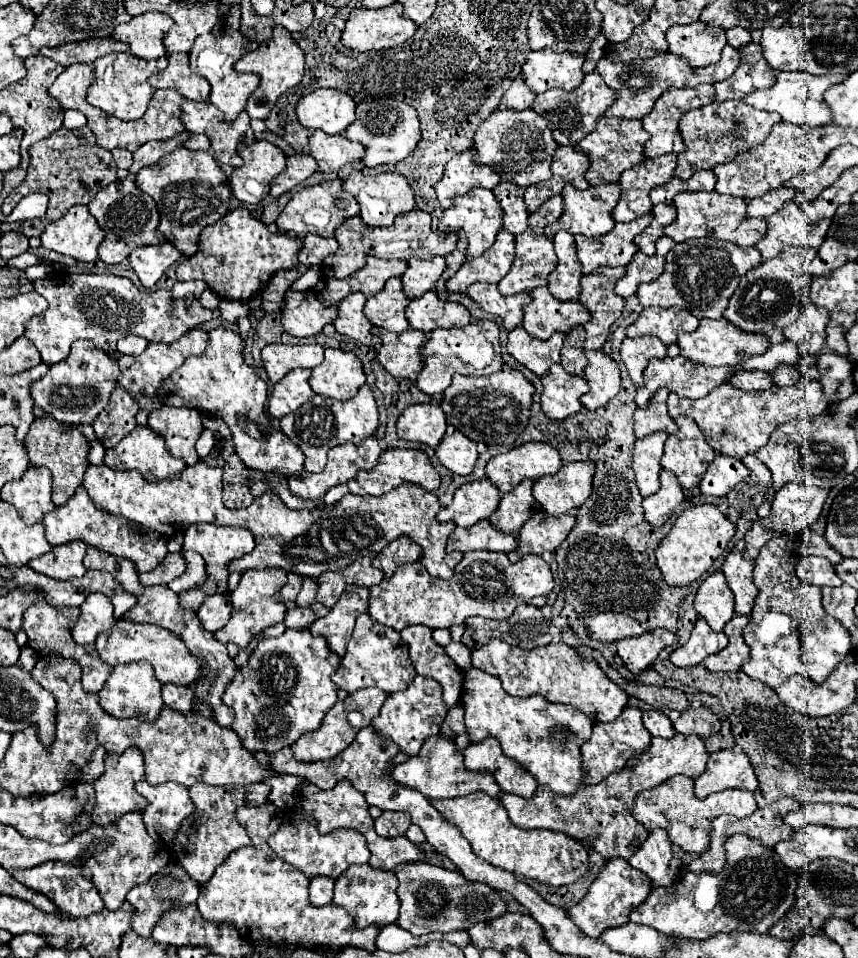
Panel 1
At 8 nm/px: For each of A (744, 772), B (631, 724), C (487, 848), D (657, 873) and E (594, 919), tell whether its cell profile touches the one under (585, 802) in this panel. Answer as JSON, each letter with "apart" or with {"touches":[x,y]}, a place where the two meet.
{"A":{"touches":[705,768]},"B":{"touches":[621,767]},"C":{"touches":[540,828]},"D":{"touches":[639,845]},"E":{"touches":[618,856]}}

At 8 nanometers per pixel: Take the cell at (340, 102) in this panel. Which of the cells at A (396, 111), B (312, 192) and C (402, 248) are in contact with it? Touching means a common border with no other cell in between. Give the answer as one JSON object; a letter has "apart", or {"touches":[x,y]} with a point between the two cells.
{"A":{"touches":[354,118]},"B":"apart","C":"apart"}

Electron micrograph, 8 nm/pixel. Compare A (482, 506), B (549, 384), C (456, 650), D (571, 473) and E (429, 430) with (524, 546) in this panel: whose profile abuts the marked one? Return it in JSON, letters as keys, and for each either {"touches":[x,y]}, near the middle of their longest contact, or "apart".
{"A":"apart","B":"apart","C":"apart","D":{"touches":[553,515]},"E":"apart"}

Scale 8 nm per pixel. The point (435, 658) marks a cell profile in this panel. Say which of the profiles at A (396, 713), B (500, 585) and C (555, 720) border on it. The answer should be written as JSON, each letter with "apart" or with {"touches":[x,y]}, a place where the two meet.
{"A":{"touches":[439,684]},"B":{"touches":[416,624]},"C":{"touches":[461,686]}}

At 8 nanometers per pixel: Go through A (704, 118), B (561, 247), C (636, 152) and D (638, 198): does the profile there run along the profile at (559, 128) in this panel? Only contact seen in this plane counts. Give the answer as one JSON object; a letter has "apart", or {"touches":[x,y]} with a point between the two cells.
{"A":"apart","B":"apart","C":{"touches":[591,131]},"D":"apart"}

